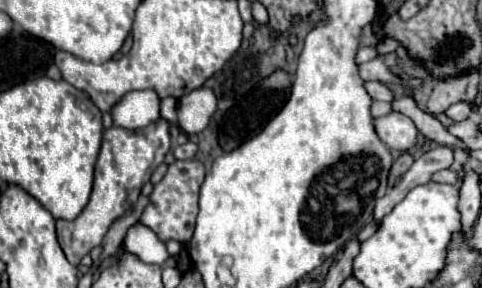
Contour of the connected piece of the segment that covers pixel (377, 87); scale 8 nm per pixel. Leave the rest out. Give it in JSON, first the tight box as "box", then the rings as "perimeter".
{"box":[366,81,394,101],"perimeter":[[[368,81],[366,83],[366,91],[370,93],[372,99],[378,99],[378,101],[394,101],[394,93],[380,81]]]}

